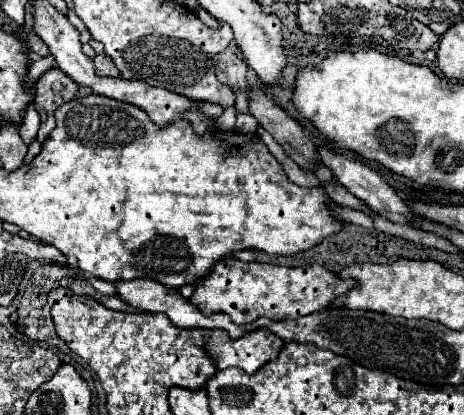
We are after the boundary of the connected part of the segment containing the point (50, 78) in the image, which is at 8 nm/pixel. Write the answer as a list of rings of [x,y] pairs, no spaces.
[[[51,68],[47,70],[35,84],[35,110],[41,116],[41,128],[37,132],[37,140],[43,146],[43,142],[47,140],[47,134],[53,132],[55,128],[55,110],[73,100],[77,94],[77,84],[63,72],[59,72],[59,68]]]

